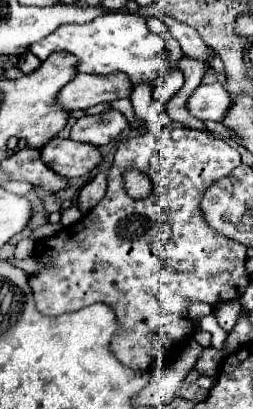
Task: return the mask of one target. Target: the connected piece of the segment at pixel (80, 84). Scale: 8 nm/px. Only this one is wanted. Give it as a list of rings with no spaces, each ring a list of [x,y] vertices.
[[[77,74],[57,96],[57,102],[69,112],[73,110],[85,110],[101,102],[113,102],[127,98],[131,94],[133,86],[125,74],[109,74],[105,78],[101,76],[89,76],[89,74]]]

